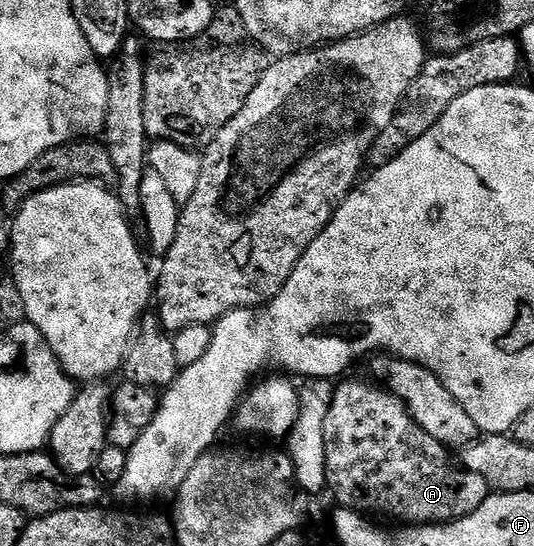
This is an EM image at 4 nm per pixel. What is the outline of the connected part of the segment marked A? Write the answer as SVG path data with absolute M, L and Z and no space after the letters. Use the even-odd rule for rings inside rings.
M357 378L351 379L350 382L345 381L341 380L336 383L336 386L338 385L337 391L334 392L333 398L328 399L327 420L323 424L323 444L327 448L327 464L325 465L327 468L327 486L330 491L333 489L334 496L341 501L338 503L344 509L356 510L366 516L378 514L381 518L394 518L397 524L427 526L454 522L463 516L471 516L471 512L475 512L475 508L479 508L479 504L483 504L483 500L489 498L491 491L487 480L483 480L483 476L458 465L449 447L444 446L439 440L435 440L435 436L427 436L427 432L423 428L419 428L419 424L409 415L405 405L390 390L386 390L384 386L374 384L372 381L369 381L370 383L360 382Z

